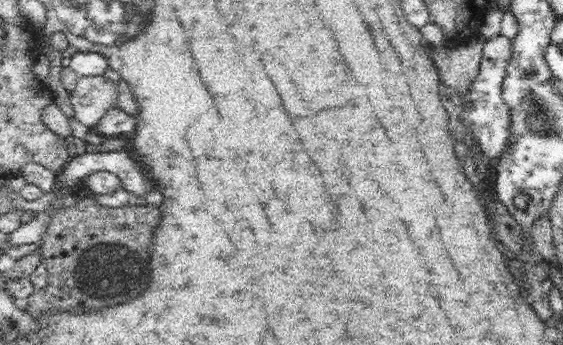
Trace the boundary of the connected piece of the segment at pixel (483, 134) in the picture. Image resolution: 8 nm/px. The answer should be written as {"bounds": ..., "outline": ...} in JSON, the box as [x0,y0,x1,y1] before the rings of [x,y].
{"bounds":[463,37,513,159],"outline":[[[496,37],[485,43],[483,57],[481,58],[480,72],[475,80],[475,85],[468,93],[471,104],[469,111],[463,110],[464,123],[473,124],[475,138],[480,143],[484,154],[491,159],[500,158],[507,143],[510,141],[511,126],[513,121],[513,108],[503,97],[503,84],[508,74],[508,67],[513,59],[513,42],[506,37]]]}

